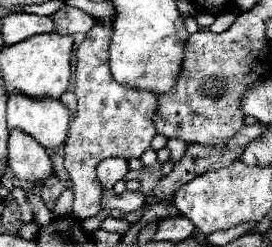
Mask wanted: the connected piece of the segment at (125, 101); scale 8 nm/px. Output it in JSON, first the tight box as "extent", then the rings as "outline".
{"extent":[64,24,158,220],"outline":[[[94,24],[86,40],[78,46],[76,52],[76,70],[74,77],[74,94],[78,100],[78,110],[70,122],[69,136],[66,141],[64,168],[74,182],[74,208],[72,216],[76,220],[86,220],[100,212],[100,196],[96,180],[96,166],[106,158],[140,158],[156,136],[152,118],[158,108],[158,100],[152,92],[130,92],[122,88],[110,74],[108,66],[108,42],[110,28]]]}

